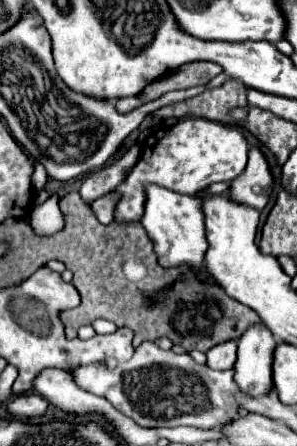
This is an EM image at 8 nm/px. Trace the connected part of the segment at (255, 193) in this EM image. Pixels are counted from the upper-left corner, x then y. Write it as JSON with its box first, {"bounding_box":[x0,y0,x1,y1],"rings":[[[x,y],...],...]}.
{"bounding_box":[229,147,275,211],"rings":[[[251,147],[245,173],[231,181],[229,189],[231,199],[239,199],[239,203],[247,203],[261,211],[269,203],[273,187],[275,187],[275,177],[269,169],[263,151],[259,147]]]}

